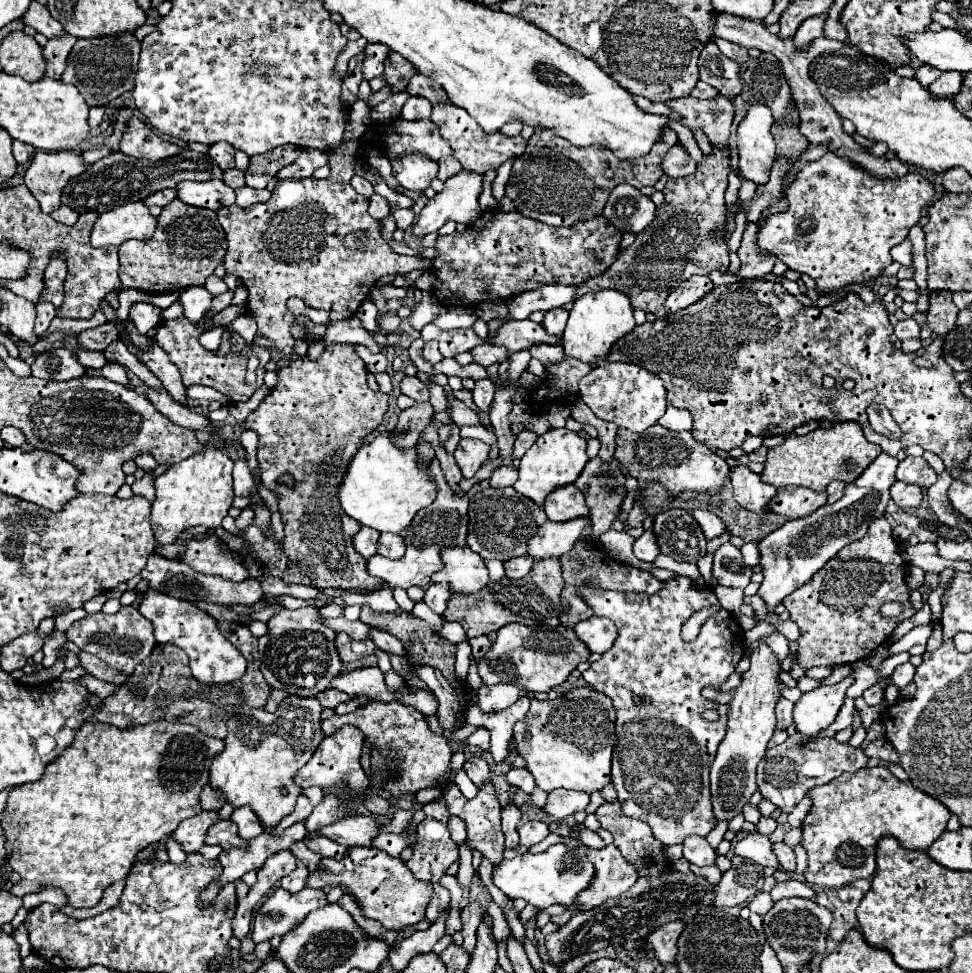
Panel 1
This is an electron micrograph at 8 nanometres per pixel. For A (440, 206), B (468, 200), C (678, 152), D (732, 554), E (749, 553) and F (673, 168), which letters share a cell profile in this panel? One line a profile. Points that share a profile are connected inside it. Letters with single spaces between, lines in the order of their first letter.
A B
C F
D
E

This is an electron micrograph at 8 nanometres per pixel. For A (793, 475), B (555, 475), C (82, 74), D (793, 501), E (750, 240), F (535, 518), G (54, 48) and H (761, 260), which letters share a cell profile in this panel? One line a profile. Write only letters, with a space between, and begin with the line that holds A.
A
B
C
D
E H
F
G

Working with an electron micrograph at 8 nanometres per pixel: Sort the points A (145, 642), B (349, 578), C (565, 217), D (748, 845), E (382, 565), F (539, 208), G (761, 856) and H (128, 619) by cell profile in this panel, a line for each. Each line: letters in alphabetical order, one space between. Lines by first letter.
A H
B
C F
D G
E

